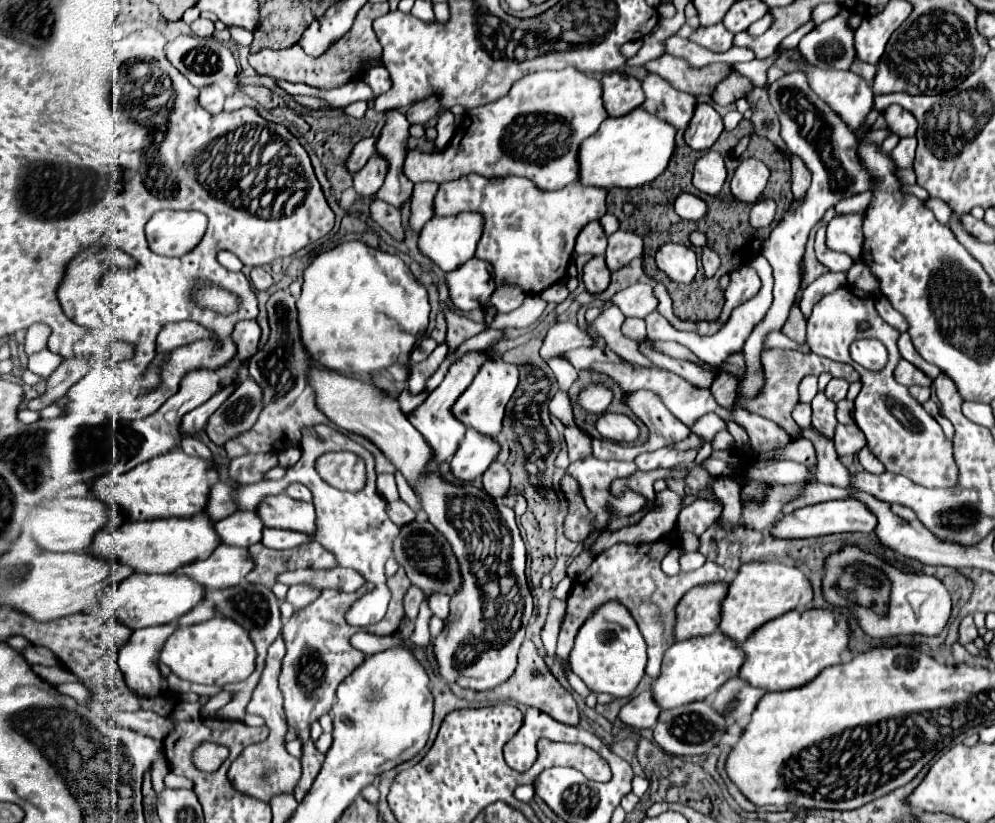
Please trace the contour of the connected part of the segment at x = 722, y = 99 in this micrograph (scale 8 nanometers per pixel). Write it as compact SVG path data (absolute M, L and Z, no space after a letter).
M733 70L731 72L731 76L729 78L725 78L719 86L717 86L717 90L715 90L715 94L713 94L713 100L717 102L717 104L721 104L721 106L727 106L727 104L731 104L731 102L735 102L735 100L739 100L739 98L745 98L749 92L751 92L751 80L747 80L745 76L741 76L737 70Z

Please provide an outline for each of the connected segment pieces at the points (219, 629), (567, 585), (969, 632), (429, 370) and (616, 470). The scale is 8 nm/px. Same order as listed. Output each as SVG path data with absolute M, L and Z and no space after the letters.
M215 616L207 622L175 630L167 638L167 644L163 644L159 660L161 664L169 666L173 674L187 682L225 686L233 682L243 682L255 668L255 656L257 652L247 632L237 622Z
M565 577L553 590L553 596L560 600L566 600L571 588L573 588L573 582L575 582L575 578Z
M969 614L969 616L965 616L963 620L961 620L961 626L959 626L959 644L969 644L969 642L973 642L975 638L977 638L979 634L977 634L977 628L975 628L975 624L973 624L973 616Z
M443 342L431 352L431 356L425 362L419 362L419 364L411 366L411 372L409 372L409 378L407 378L407 388L409 388L411 394L419 394L423 390L425 380L437 370L437 366L445 358L445 354L447 354L447 344Z
M589 456L585 460L573 462L567 468L567 472L579 482L579 488L581 488L581 494L585 498L585 504L595 514L593 531L604 528L611 519L611 514L631 514L631 512L637 512L639 508L645 506L645 498L635 494L635 492L631 492L631 490L627 490L621 498L613 498L611 492L609 492L609 486L611 486L611 482L615 478L623 478L623 476L629 476L629 474L635 472L635 462L617 462L617 460L605 462L605 460L597 460L595 456Z

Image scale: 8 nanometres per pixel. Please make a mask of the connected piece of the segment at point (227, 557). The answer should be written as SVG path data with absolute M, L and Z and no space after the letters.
M219 544L219 548L215 548L207 560L199 560L199 564L187 564L187 568L179 568L179 574L191 576L191 580L203 584L207 590L215 590L237 586L251 570L253 560L249 558L247 548Z

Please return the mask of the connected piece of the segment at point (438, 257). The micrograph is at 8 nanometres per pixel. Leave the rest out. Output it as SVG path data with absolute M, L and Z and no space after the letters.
M467 212L467 214L457 214L457 216L445 216L445 218L435 216L423 226L423 230L419 234L417 248L423 256L427 256L431 262L435 262L443 272L451 272L473 258L475 246L481 238L481 232L483 232L481 214Z

